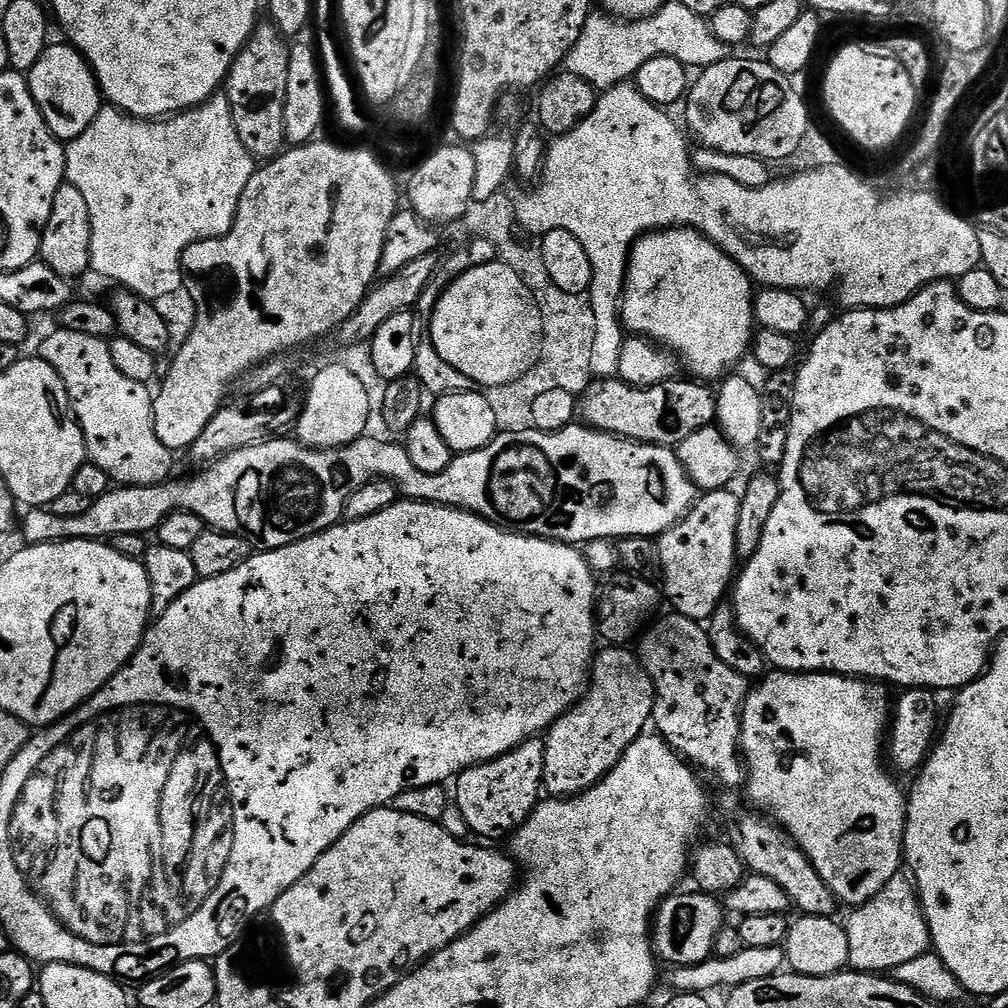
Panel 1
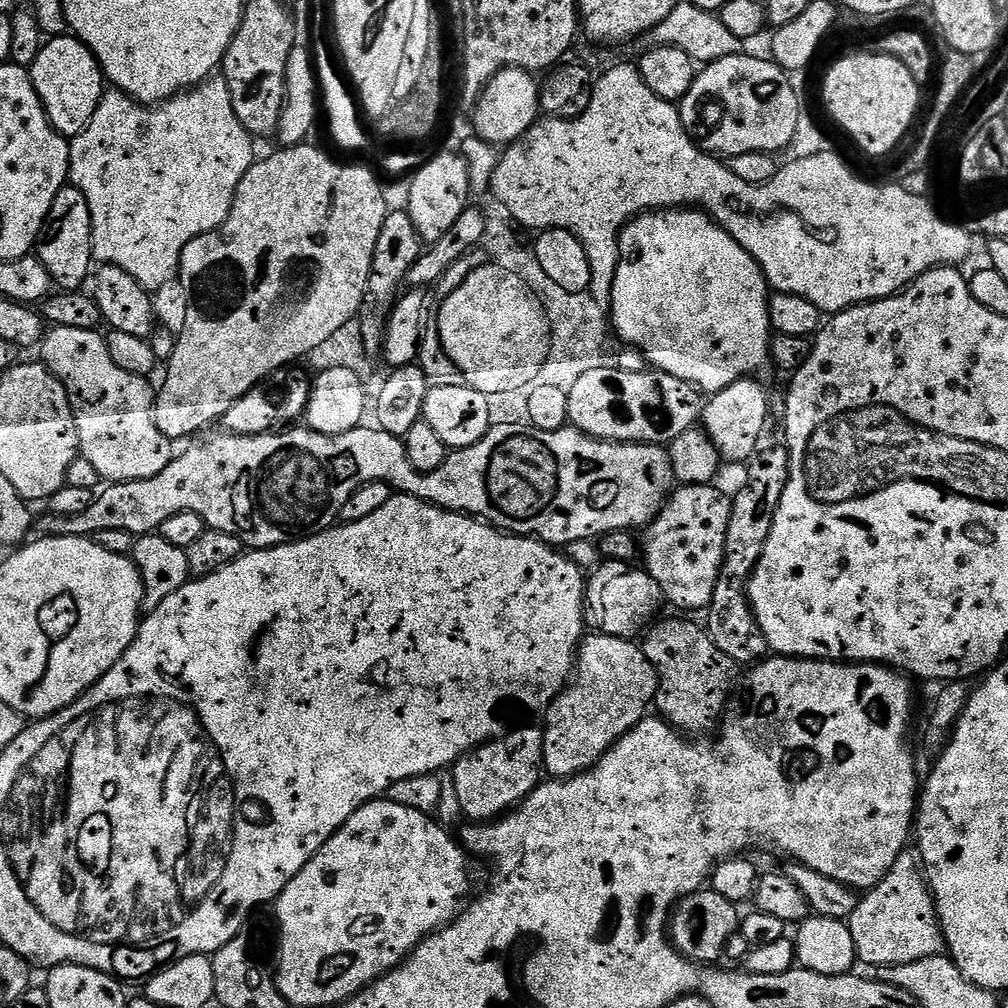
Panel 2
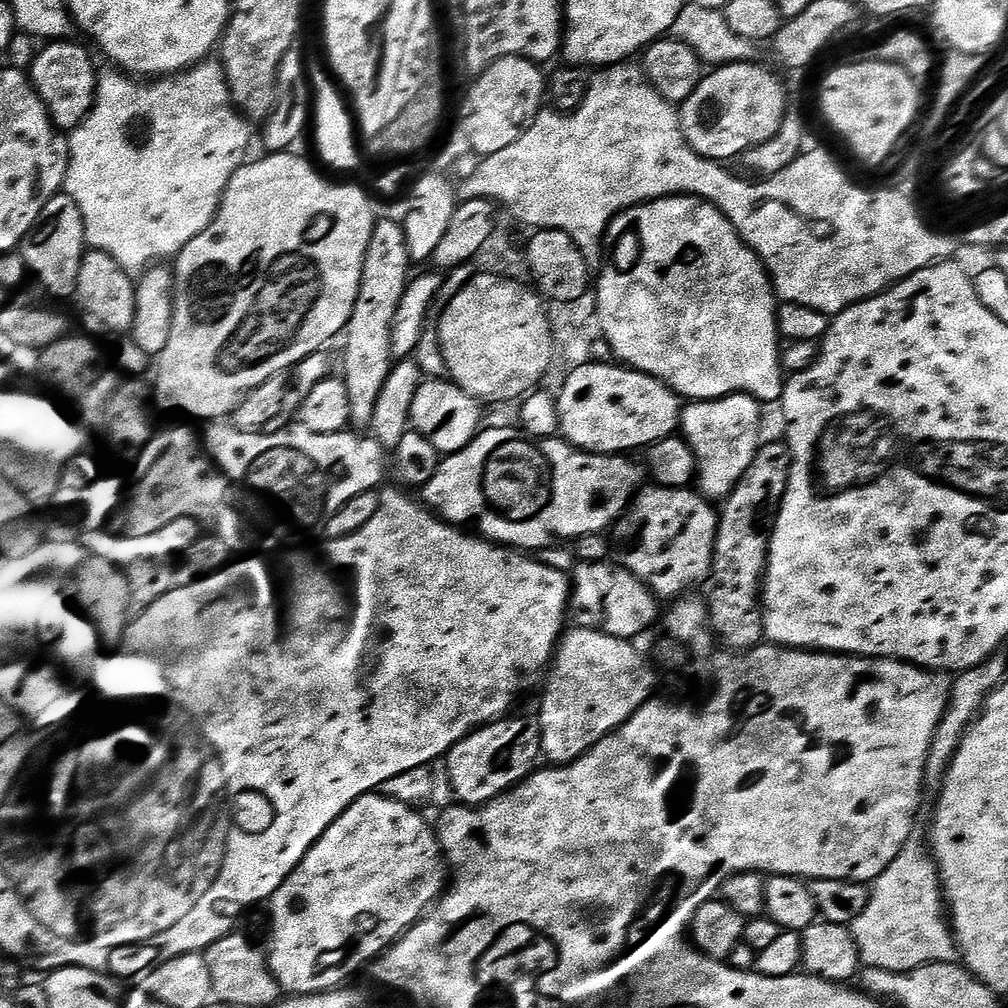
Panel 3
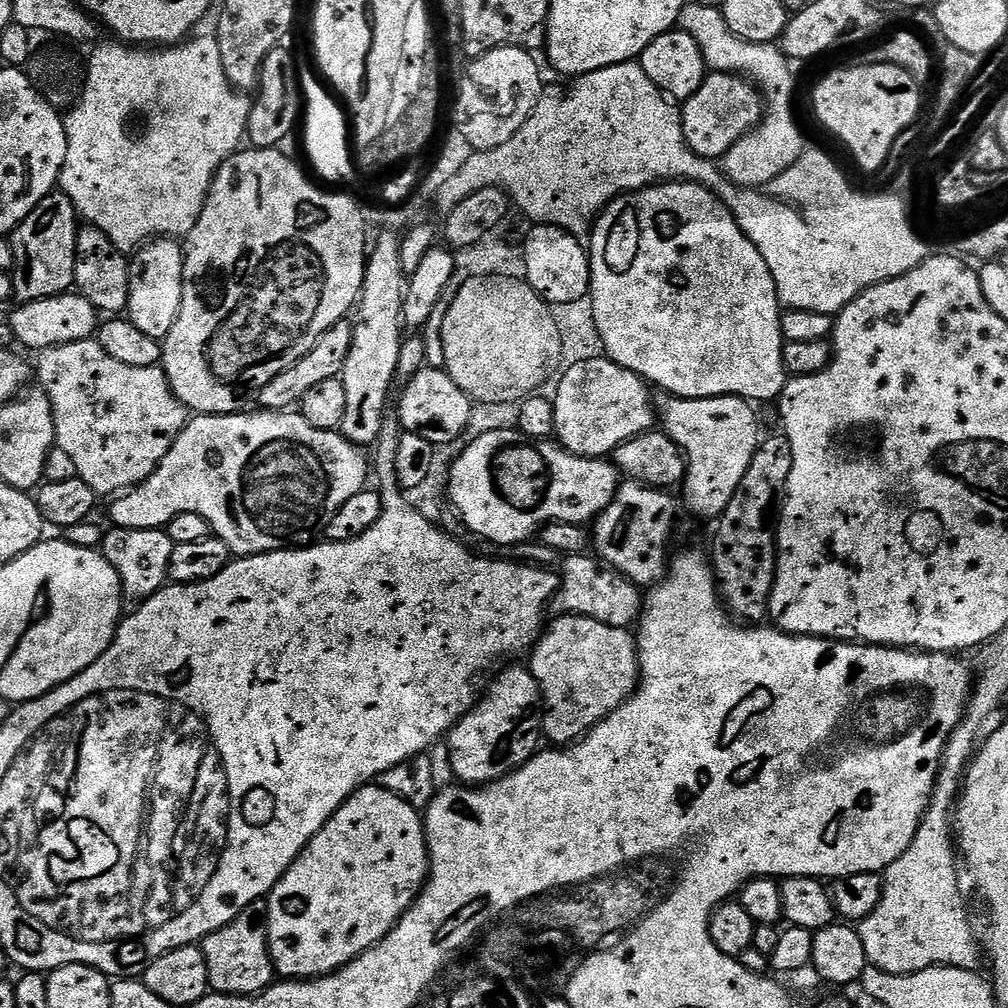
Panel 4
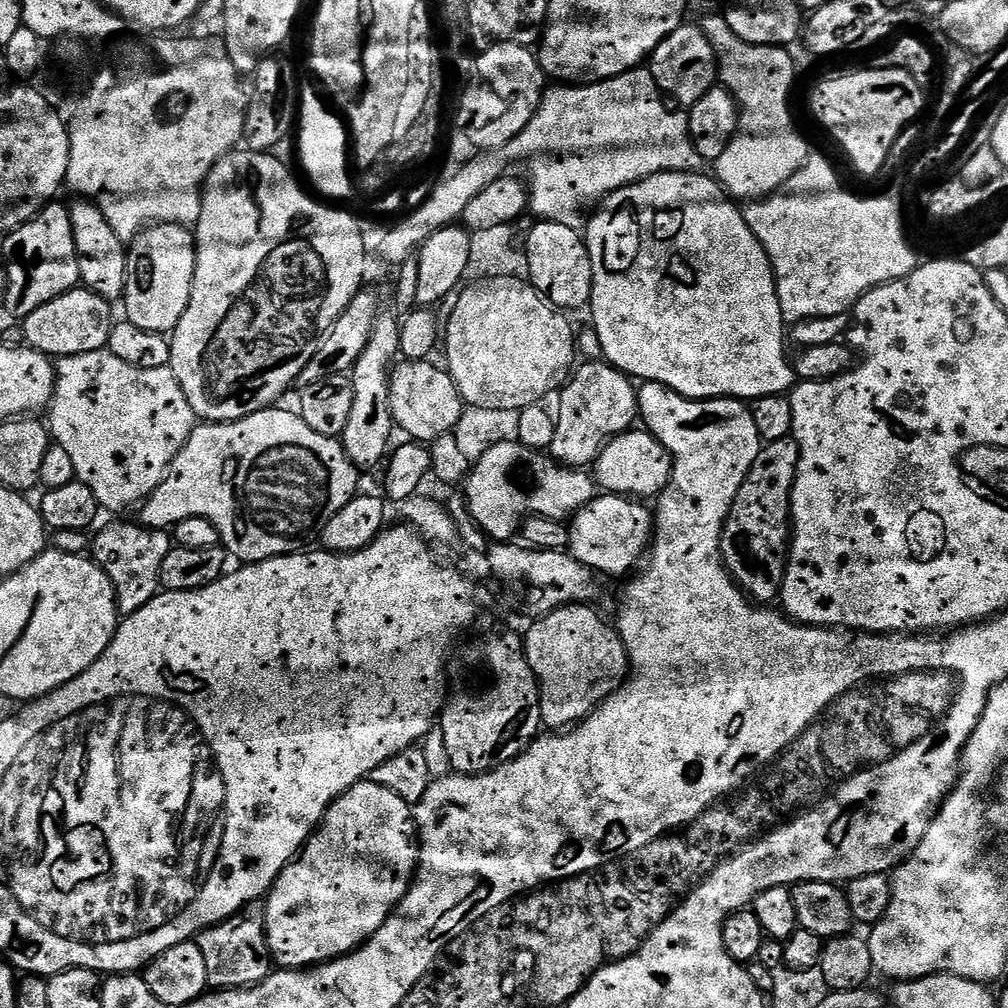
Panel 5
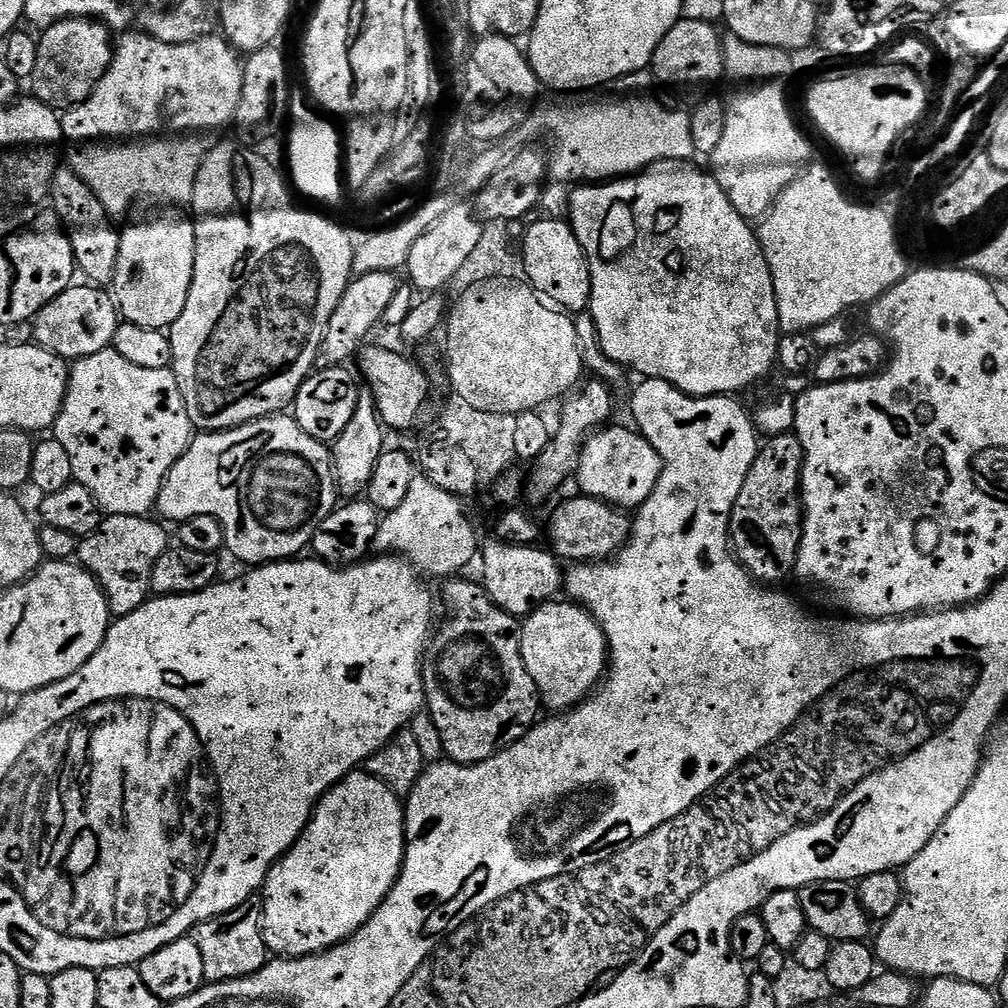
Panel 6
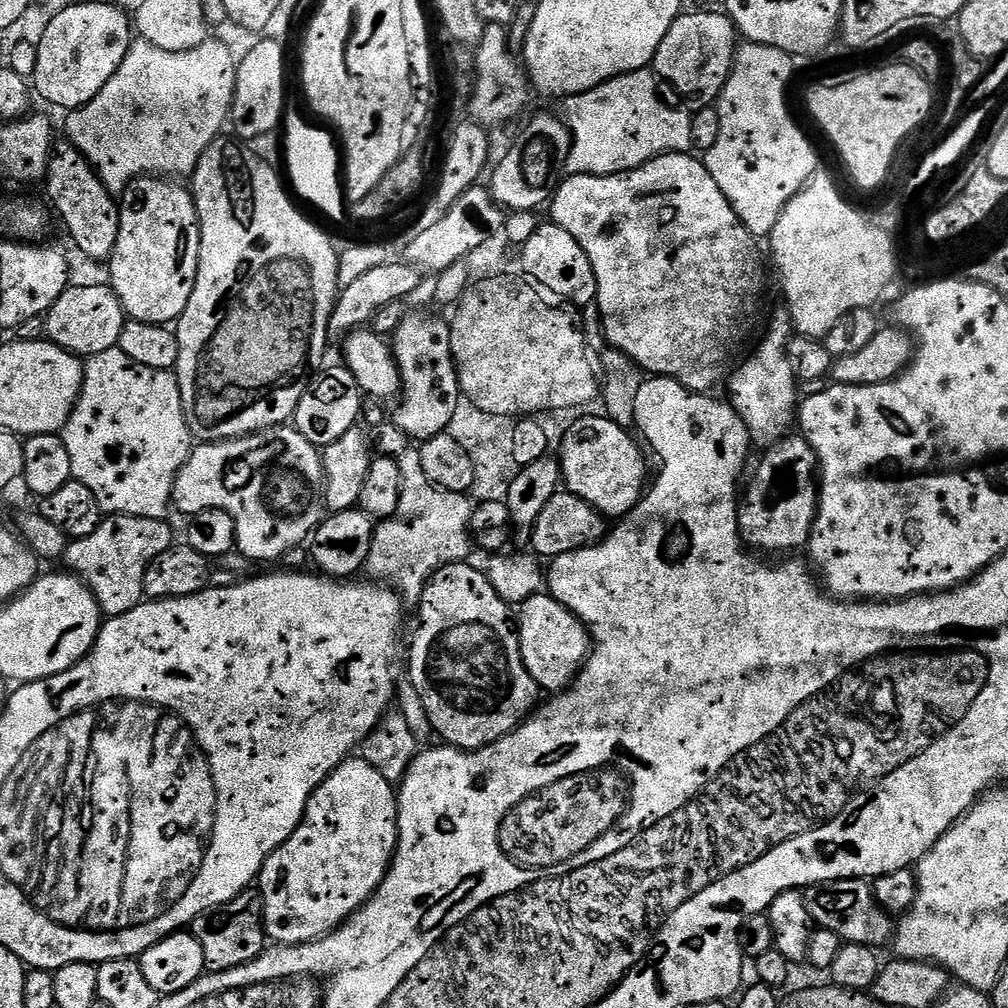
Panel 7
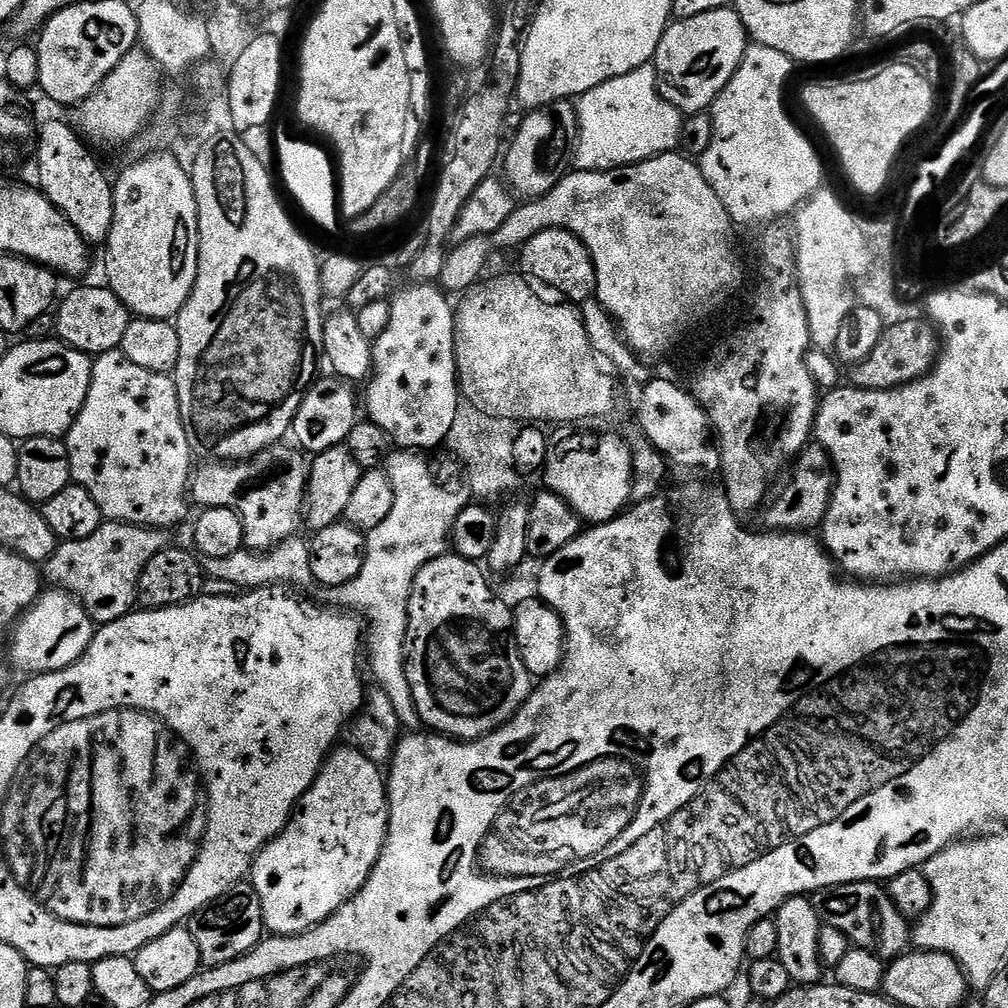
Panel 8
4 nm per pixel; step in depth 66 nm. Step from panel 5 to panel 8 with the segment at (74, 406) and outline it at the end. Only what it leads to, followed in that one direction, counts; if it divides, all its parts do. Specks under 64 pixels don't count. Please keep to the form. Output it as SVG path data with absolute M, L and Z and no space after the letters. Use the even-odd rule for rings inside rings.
M120 349L106 351L92 362L86 402L66 437L72 483L90 490L107 521L170 530L186 519L194 453L186 438L177 386L171 375L142 370Z

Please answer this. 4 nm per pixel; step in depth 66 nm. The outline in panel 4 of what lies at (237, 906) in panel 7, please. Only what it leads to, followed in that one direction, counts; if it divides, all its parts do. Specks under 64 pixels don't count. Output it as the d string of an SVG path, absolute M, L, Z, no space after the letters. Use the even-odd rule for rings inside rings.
M259 903L250 905L248 911L234 918L234 922L222 926L222 930L210 934L202 942L208 971L208 987L213 993L222 996L259 996L272 987L272 955L268 953L268 930L261 912Z

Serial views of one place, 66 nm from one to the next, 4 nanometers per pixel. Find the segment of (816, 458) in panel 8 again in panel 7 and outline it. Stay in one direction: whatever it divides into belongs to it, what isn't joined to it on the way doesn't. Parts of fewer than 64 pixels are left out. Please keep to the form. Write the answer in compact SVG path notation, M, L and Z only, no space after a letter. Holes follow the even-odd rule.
M800 434L786 436L765 452L768 453L761 458L738 504L736 521L740 527L740 538L756 554L792 554L795 548L803 549L807 545L816 521L820 503L816 452Z

